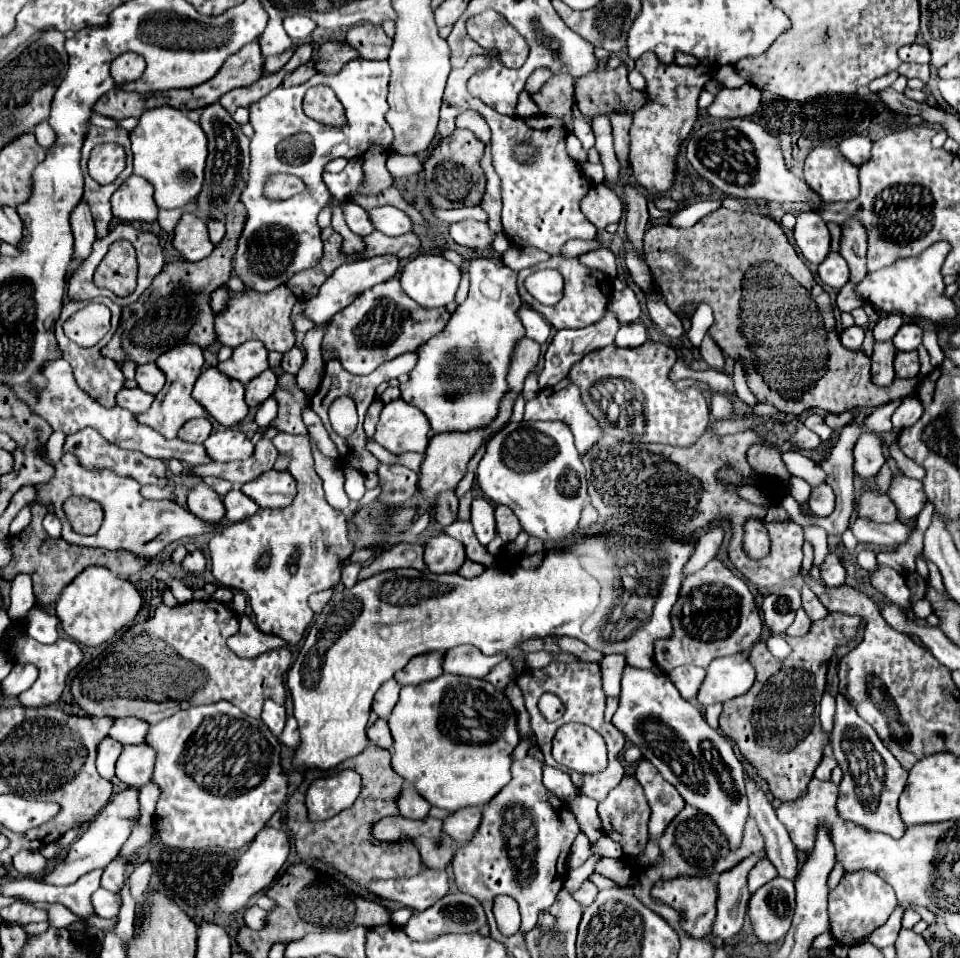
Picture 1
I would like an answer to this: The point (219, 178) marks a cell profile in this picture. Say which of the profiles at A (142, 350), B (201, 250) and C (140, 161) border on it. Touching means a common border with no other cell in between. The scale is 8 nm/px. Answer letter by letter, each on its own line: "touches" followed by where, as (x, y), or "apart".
A: touches (233, 210)
B: touches (200, 218)
C: touches (205, 159)

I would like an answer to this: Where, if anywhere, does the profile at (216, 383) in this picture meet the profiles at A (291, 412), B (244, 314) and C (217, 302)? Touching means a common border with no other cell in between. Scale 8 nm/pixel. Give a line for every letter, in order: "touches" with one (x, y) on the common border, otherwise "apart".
A: apart
B: apart
C: apart

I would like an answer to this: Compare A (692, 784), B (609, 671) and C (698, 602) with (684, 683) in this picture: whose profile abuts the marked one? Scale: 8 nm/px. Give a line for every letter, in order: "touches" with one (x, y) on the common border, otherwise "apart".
A: touches (677, 689)
B: apart
C: touches (687, 664)

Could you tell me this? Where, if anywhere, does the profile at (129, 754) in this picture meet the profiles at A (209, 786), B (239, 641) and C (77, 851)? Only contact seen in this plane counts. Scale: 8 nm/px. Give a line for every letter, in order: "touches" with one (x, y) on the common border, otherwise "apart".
A: touches (155, 759)
B: apart
C: touches (134, 785)

